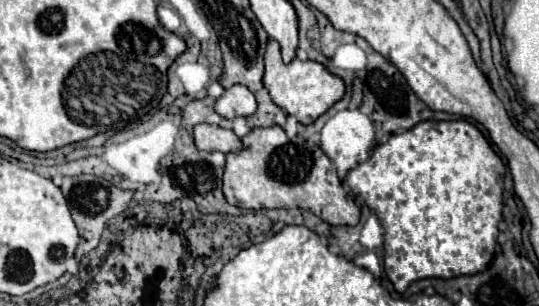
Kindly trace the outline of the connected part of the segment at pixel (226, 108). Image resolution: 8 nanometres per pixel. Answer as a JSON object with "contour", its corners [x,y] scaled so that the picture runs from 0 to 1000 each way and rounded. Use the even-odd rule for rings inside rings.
{"contour":[[[434,275],[397,333],[397,359],[423,392],[438,379],[468,379],[475,366],[475,320],[449,275]]]}

